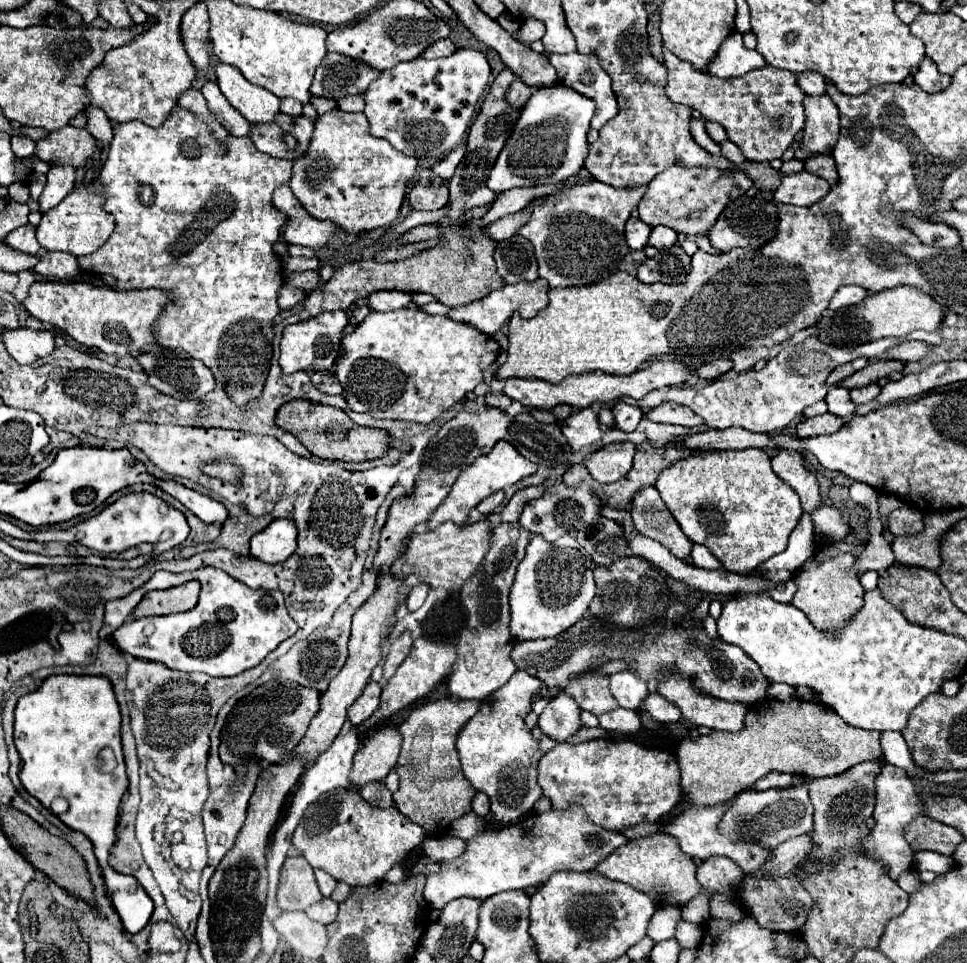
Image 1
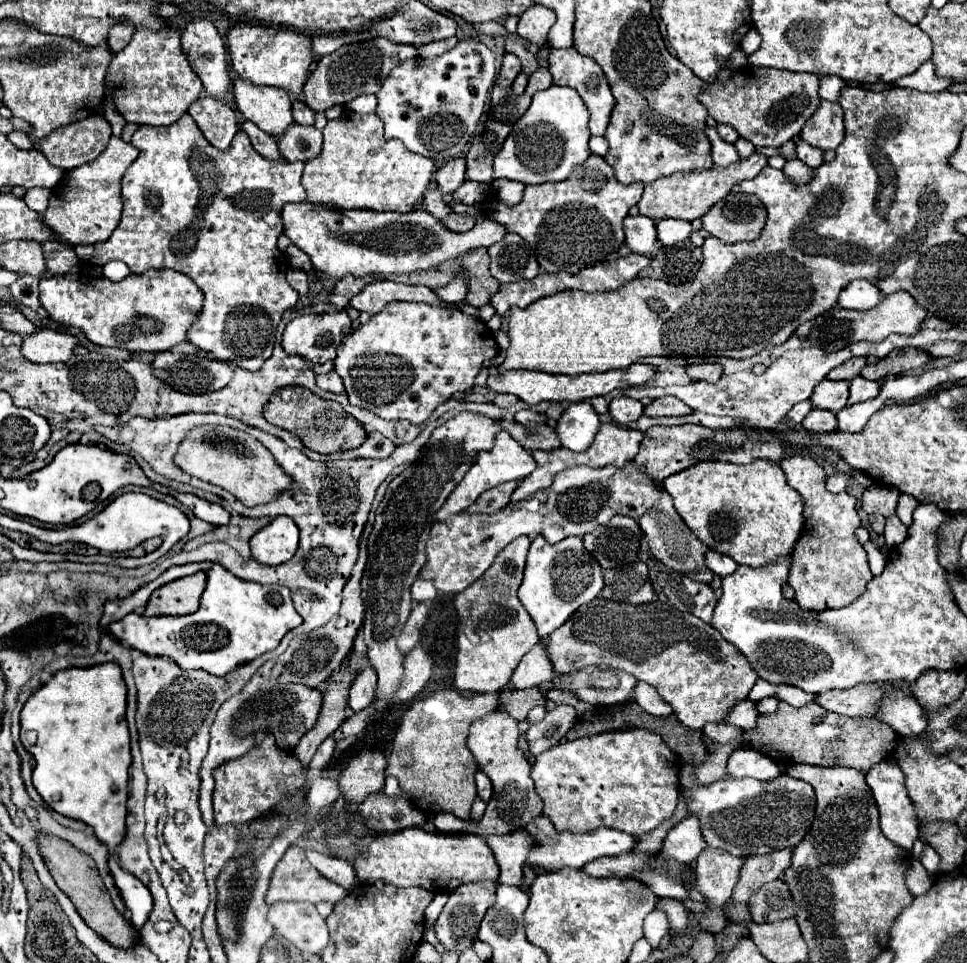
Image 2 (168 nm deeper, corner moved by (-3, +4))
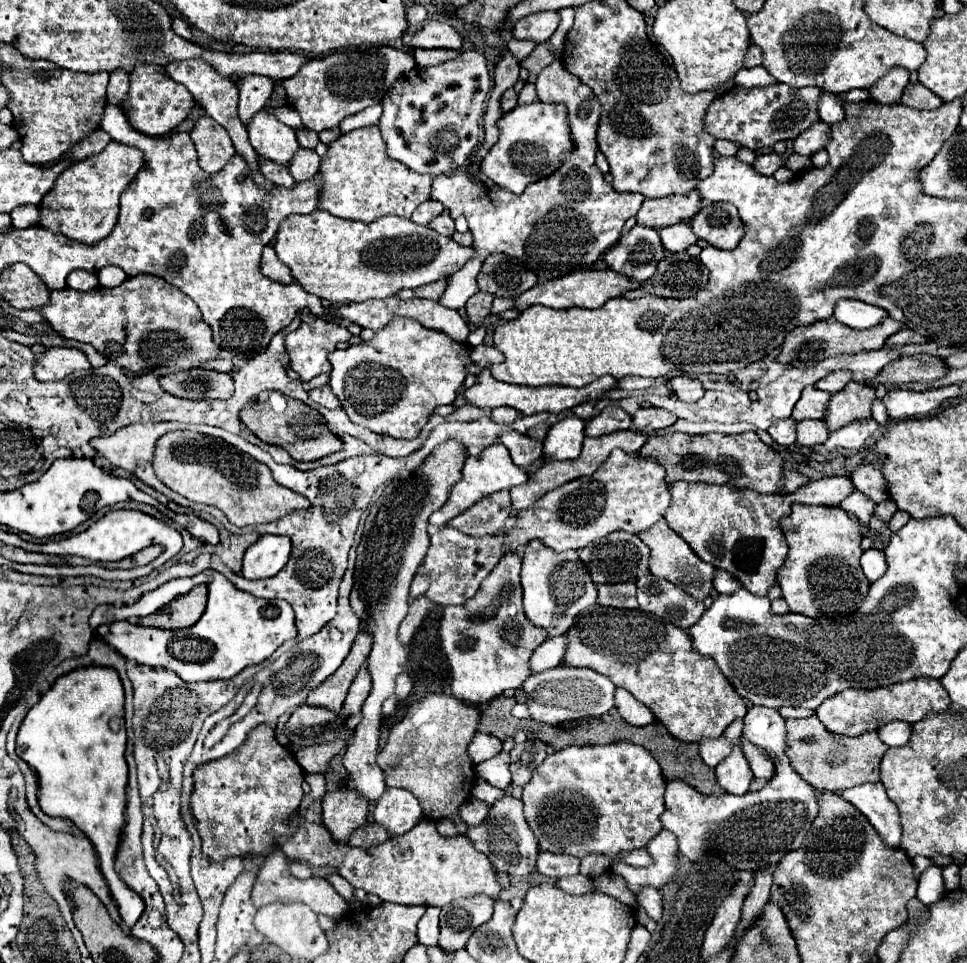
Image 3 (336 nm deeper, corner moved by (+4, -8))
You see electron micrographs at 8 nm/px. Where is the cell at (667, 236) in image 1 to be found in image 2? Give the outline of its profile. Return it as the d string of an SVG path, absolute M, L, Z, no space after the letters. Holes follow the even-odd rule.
M659 220L657 222L657 240L663 246L673 246L691 236L693 224L685 220Z

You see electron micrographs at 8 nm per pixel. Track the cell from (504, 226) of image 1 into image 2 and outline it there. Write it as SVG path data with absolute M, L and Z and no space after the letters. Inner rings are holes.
M291 202L283 206L283 224L285 224L285 236L301 248L309 258L313 260L313 266L319 272L325 272L333 278L343 278L345 274L353 276L365 276L365 274L401 274L401 272L415 272L415 270L425 270L435 264L441 264L443 260L457 258L465 254L467 250L485 246L489 248L491 244L499 242L507 230L499 222L491 220L489 216L479 216L477 224L469 232L455 234L447 230L437 218L433 218L425 210L413 210L407 214L399 212L373 212L373 210L337 210L337 208L327 208L319 204L309 204L309 202Z

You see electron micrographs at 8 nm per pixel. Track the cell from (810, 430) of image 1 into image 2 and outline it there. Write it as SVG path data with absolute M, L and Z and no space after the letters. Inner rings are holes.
M813 408L805 420L801 422L801 426L807 430L807 432L813 432L813 434L825 434L825 432L835 432L837 430L837 418L833 412L829 410L817 410Z

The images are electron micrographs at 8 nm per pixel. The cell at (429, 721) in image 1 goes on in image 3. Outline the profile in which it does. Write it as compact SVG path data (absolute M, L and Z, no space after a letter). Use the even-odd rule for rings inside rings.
M428 694L412 704L404 718L394 724L386 746L378 752L378 766L386 776L386 786L398 786L412 792L426 818L450 818L462 834L466 834L468 826L458 818L458 808L470 796L476 780L468 744L476 734L478 720L478 710L462 700L448 694Z

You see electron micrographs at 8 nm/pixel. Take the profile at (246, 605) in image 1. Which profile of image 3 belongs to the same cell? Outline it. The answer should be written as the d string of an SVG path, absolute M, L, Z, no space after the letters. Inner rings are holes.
M204 570L192 578L170 580L160 586L160 594L188 594L198 584L208 586L208 608L200 622L196 622L192 628L180 630L180 634L184 632L184 640L200 640L200 644L208 648L208 656L200 656L200 664L192 664L192 682L232 678L246 666L266 660L286 640L296 638L298 632L290 604L284 600L264 600L242 592L216 570Z

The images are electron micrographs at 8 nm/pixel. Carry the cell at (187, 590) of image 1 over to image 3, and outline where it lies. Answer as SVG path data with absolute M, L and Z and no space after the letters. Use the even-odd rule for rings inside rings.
M196 586L192 592L172 600L166 604L166 608L160 608L158 612L140 618L140 626L154 626L154 628L166 628L166 630L178 630L178 628L188 628L194 626L200 616L206 610L206 600L208 600L208 588Z

